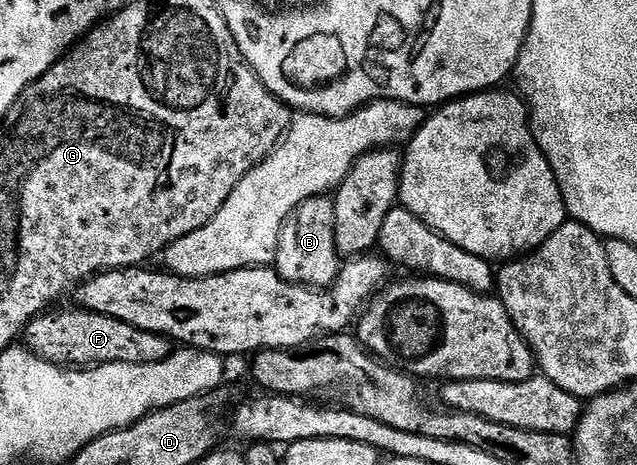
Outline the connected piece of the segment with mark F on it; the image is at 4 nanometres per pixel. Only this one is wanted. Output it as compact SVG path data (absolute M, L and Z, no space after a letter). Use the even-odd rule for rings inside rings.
M78 308L70 309L59 310L56 314L44 312L32 318L21 335L26 349L55 366L71 368L90 368L105 364L157 364L173 352L171 339L163 334L145 332L113 316Z

